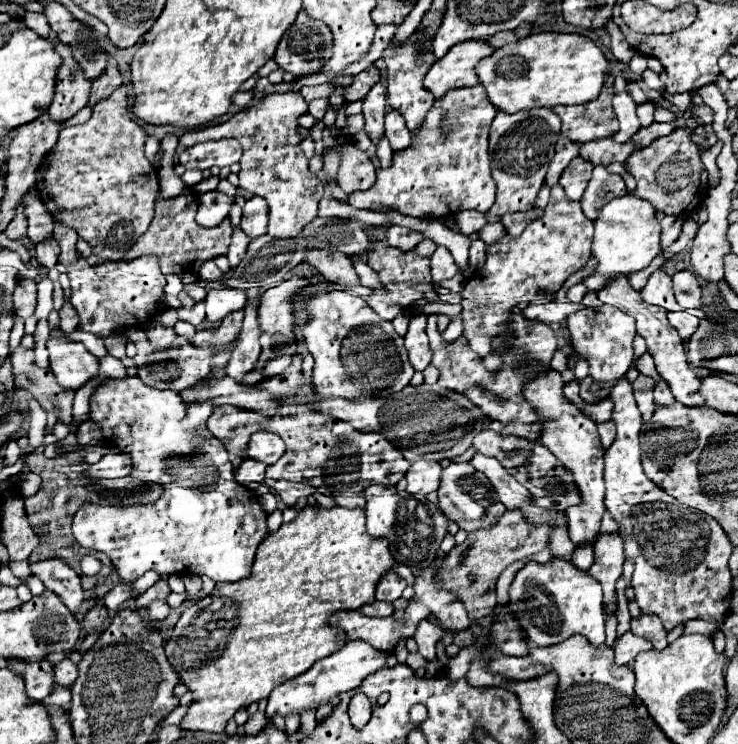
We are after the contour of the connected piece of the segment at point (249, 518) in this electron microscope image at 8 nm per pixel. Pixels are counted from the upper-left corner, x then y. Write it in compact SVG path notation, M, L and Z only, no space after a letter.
M228 477L208 493L170 487L152 505L82 505L72 519L72 533L82 547L106 553L124 583L150 569L160 575L206 575L222 583L250 575L256 547L266 537L266 513L250 489Z

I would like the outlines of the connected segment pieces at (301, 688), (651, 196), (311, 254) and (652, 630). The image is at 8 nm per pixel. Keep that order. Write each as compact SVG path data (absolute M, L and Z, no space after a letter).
M348 641L340 653L328 655L320 661L316 661L316 665L312 665L312 669L308 669L306 673L302 673L300 677L294 677L292 681L284 681L284 685L278 685L270 699L268 699L268 707L266 707L266 725L272 725L272 719L276 715L280 717L288 717L288 715L302 715L310 709L318 709L320 705L328 703L332 697L352 691L356 689L368 675L372 675L376 669L382 669L388 661L390 653L376 653L376 649L372 649L372 645L368 645L366 641Z
M676 129L670 135L654 139L648 147L632 153L624 167L636 179L636 189L632 195L650 201L656 211L666 215L682 215L686 209L690 213L708 193L708 179L700 161L698 145L690 141L686 129Z
M306 249L306 261L316 267L328 281L346 283L348 287L359 284L352 261L344 253L332 253L326 249Z
M642 613L640 617L632 619L632 629L630 631L638 637L648 639L654 645L654 649L664 649L668 645L666 643L666 631L662 627L662 621L656 615Z

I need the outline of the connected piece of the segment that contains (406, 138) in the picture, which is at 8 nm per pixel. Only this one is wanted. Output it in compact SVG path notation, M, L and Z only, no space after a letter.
M396 109L386 113L386 137L394 151L402 151L410 145L410 131L404 125L404 117L400 117Z

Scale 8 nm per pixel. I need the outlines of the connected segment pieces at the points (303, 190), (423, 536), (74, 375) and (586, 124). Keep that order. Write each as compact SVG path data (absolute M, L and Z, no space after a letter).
M266 93L258 101L258 105L236 113L236 117L228 119L226 123L186 131L180 137L180 145L184 147L192 147L194 143L210 139L210 133L218 133L216 139L234 137L240 141L244 149L238 173L240 189L248 191L250 195L260 195L268 201L268 235L276 239L298 237L308 223L306 217L318 215L318 201L324 195L324 183L310 173L309 160L302 150L297 148L302 139L298 135L298 115L306 113L306 109L308 105L304 103L300 93Z
M372 483L364 491L366 497L366 529L372 537L386 537L390 541L390 553L400 565L410 569L420 569L430 565L440 553L440 541L446 535L446 519L442 511L434 509L428 501L418 501L410 497L406 491L398 491L396 487L376 485Z
M48 339L50 369L64 389L80 389L98 375L100 361L82 343L58 339Z
M612 75L606 77L602 93L596 101L584 105L558 105L552 111L562 119L562 133L572 141L594 141L610 137L618 131L618 121L612 109Z

